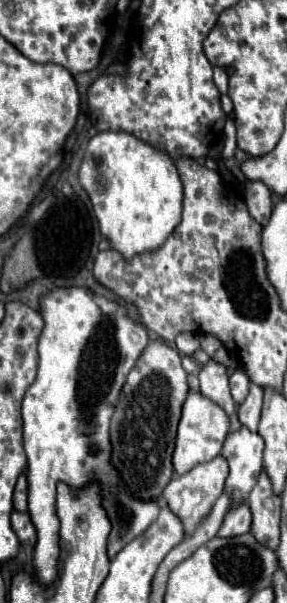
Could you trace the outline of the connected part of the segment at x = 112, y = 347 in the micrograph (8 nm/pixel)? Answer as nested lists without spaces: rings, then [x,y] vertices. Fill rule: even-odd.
[[[81,286],[81,288],[53,288],[41,296],[41,316],[45,328],[39,338],[39,372],[35,382],[27,388],[23,398],[23,444],[27,452],[27,482],[29,482],[29,514],[37,528],[37,546],[33,556],[33,572],[41,584],[49,584],[57,578],[57,558],[59,558],[59,518],[55,514],[55,484],[65,482],[75,488],[85,486],[91,480],[99,480],[103,494],[103,508],[107,510],[113,530],[109,534],[107,554],[115,558],[133,538],[143,534],[159,514],[159,502],[139,502],[129,496],[117,470],[109,464],[111,442],[109,442],[109,420],[117,404],[117,396],[129,370],[139,358],[141,350],[147,346],[147,330],[129,318],[127,310]]]

